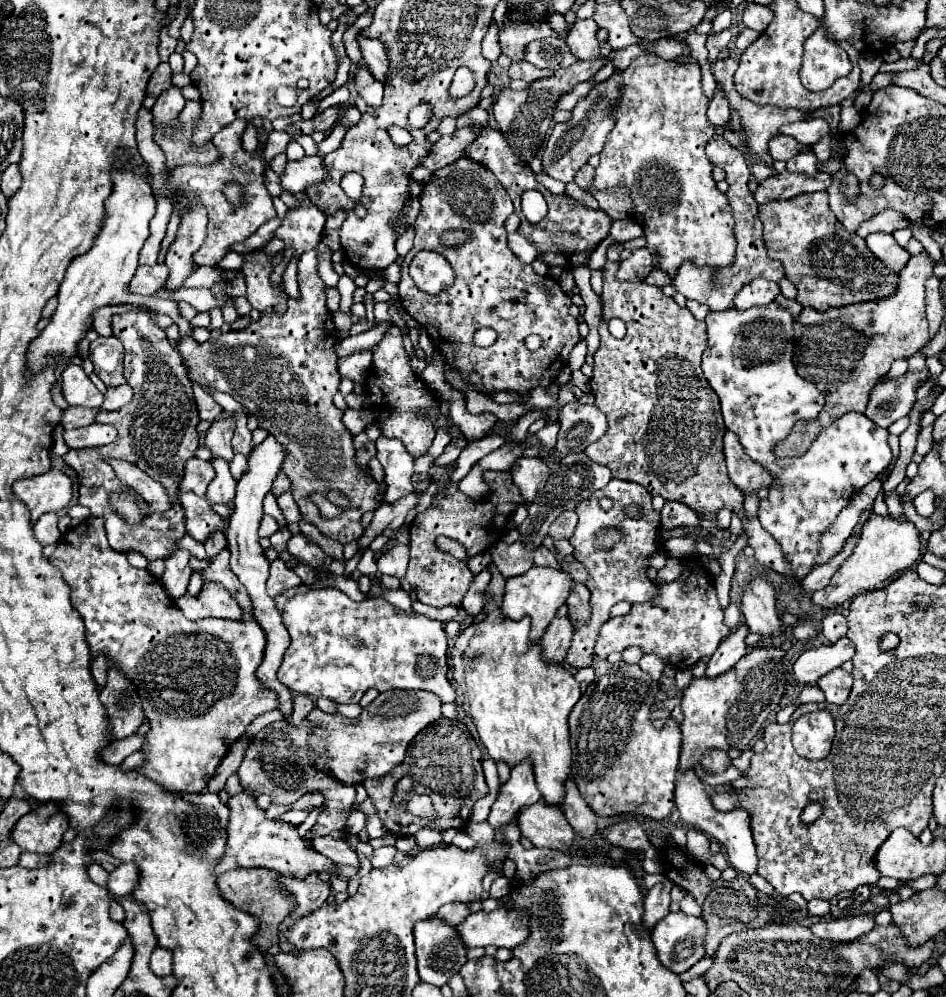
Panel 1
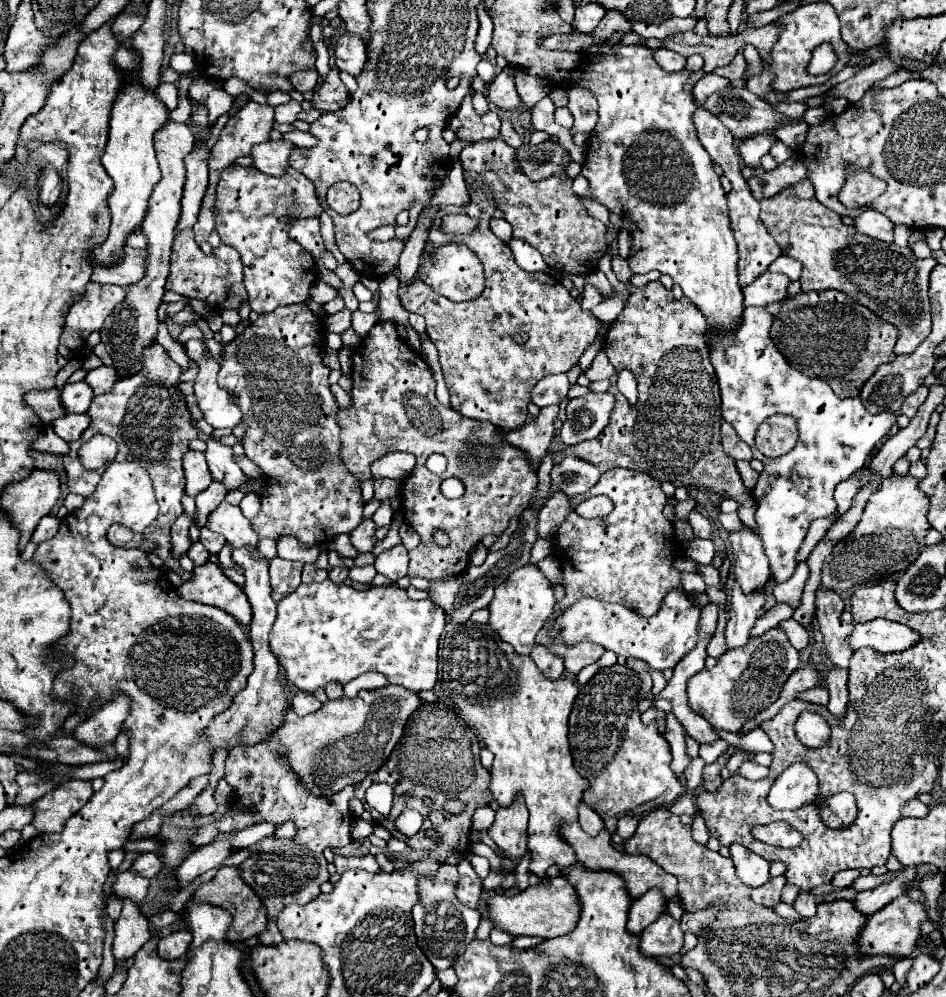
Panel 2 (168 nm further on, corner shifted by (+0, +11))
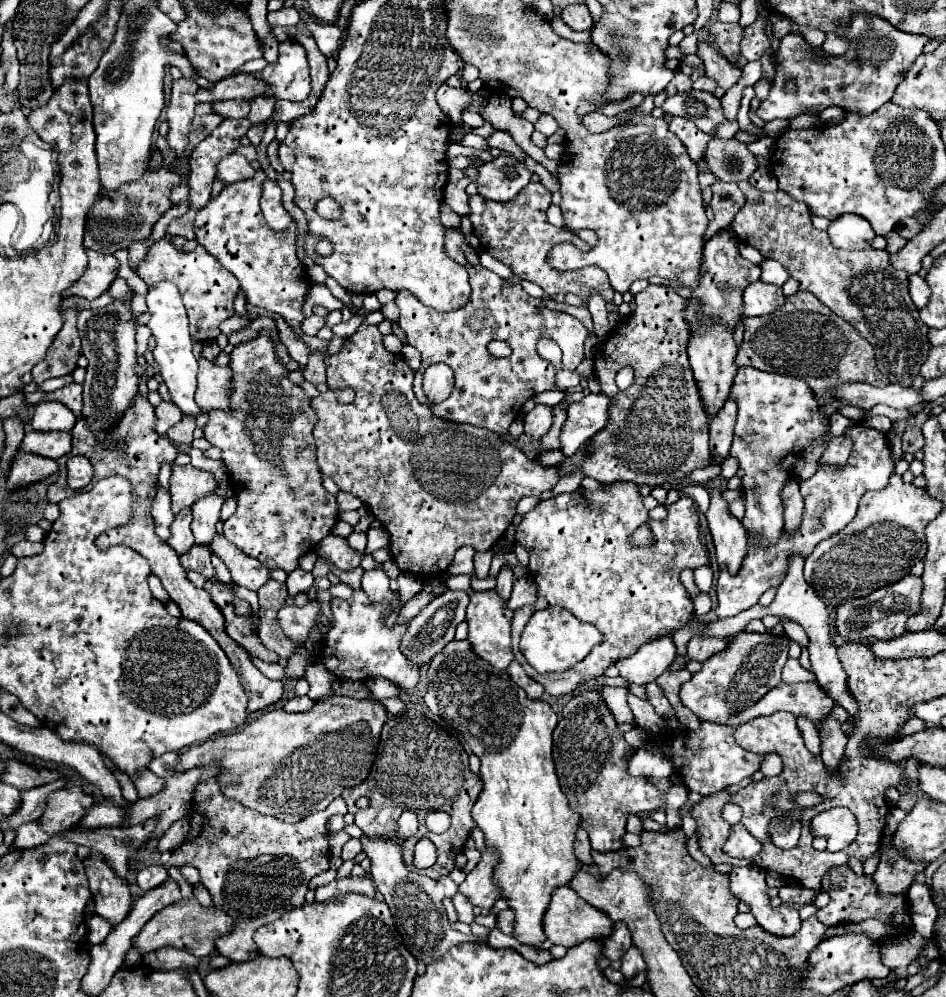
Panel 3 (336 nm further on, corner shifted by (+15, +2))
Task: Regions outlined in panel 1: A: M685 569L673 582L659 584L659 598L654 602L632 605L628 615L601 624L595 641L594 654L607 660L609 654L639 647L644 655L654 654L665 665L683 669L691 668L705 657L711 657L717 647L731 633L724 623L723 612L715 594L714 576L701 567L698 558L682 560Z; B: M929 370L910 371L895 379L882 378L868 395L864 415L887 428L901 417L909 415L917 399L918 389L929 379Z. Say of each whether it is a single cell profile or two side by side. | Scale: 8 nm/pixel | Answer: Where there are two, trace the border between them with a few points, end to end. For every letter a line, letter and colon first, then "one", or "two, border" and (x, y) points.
A: one
B: one

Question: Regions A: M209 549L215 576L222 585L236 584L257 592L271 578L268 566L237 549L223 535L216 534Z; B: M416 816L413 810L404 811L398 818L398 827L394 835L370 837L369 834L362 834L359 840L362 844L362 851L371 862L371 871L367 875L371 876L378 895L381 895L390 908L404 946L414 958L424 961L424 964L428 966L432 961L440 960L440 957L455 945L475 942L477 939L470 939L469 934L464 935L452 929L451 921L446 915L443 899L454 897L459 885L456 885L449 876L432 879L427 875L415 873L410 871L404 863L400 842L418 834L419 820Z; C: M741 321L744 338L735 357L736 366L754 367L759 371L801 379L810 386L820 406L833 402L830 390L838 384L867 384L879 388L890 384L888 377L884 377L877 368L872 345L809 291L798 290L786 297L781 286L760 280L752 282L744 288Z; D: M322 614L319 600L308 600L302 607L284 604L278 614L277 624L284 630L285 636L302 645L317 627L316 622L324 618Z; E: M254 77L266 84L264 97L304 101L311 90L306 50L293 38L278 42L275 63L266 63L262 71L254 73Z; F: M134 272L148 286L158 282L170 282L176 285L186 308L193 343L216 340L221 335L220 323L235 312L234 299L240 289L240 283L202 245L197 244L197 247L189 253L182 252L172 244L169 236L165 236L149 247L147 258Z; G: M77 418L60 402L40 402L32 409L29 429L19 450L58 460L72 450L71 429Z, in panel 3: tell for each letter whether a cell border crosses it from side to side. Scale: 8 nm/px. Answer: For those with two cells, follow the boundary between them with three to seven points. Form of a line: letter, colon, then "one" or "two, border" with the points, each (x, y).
A: two, border (211, 554), (214, 553), (221, 559), (229, 572), (232, 583)
B: one
C: two, border (786, 297), (783, 303), (772, 312), (743, 317)
D: one
E: one
F: one
G: two, border (29, 428), (38, 431), (59, 430), (70, 432)

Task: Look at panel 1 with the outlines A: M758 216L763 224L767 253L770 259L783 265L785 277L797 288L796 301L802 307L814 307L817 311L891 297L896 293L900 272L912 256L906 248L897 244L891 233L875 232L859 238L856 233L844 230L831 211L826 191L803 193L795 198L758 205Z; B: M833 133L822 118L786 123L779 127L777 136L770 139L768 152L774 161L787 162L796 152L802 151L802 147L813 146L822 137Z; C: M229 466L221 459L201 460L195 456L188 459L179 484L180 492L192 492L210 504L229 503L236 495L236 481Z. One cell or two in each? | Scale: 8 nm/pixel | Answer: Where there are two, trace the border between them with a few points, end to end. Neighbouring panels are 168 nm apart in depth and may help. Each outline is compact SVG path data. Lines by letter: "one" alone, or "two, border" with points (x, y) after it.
A: two, border (864, 238), (865, 245), (894, 272), (899, 273)
B: two, border (778, 134), (791, 136), (804, 145)
C: two, border (211, 461), (215, 474), (207, 486), (204, 497)

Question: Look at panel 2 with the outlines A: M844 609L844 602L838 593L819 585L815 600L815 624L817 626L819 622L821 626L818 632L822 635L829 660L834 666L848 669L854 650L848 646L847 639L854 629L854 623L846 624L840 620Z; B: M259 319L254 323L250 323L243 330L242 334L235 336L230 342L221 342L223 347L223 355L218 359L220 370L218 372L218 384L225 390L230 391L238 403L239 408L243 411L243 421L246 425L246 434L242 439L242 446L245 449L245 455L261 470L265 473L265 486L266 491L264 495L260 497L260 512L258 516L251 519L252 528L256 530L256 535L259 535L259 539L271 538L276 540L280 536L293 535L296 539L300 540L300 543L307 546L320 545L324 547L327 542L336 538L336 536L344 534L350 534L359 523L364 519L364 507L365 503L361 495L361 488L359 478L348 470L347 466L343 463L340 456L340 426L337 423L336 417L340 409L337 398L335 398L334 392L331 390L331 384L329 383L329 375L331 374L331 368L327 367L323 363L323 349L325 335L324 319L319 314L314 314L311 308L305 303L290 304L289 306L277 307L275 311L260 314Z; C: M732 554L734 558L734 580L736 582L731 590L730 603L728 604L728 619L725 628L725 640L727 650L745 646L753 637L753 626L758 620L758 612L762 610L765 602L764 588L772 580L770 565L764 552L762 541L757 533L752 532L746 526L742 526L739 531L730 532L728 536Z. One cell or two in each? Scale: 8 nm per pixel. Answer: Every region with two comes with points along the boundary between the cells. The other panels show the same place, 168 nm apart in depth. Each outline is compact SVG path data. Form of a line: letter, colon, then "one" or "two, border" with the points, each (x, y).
A: one
B: one
C: two, border (736, 582), (744, 593), (763, 591)

